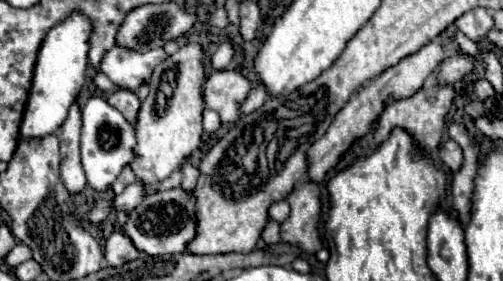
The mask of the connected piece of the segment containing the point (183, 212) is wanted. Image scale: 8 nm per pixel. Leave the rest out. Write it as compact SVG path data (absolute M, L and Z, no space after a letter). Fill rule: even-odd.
M172 188L164 192L148 194L130 214L128 222L122 226L122 232L132 240L132 244L150 256L180 254L186 250L186 244L194 238L194 198L182 188Z

